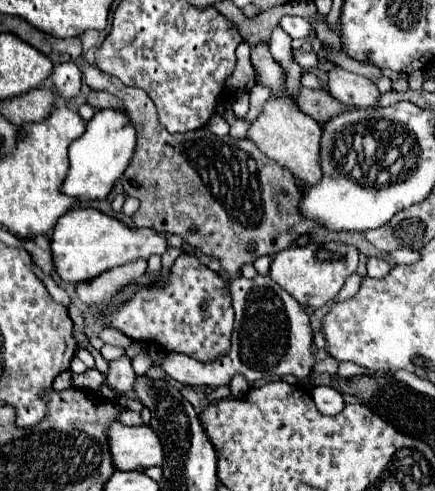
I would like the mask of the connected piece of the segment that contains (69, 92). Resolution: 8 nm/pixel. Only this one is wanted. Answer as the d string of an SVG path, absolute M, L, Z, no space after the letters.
M68 61L68 63L62 63L62 65L54 67L54 71L50 75L50 81L62 97L70 99L70 97L76 97L80 93L82 73L80 73L80 69L76 67L74 61Z

